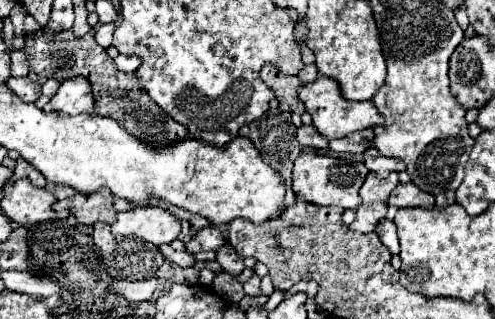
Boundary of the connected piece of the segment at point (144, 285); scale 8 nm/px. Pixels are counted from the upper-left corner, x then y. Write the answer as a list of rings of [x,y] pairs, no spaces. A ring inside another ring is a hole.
[[[149,278],[149,280],[141,280],[141,282],[113,282],[113,286],[107,290],[107,294],[117,294],[123,296],[125,300],[131,302],[141,302],[141,300],[149,300],[151,294],[157,288],[157,280]]]

